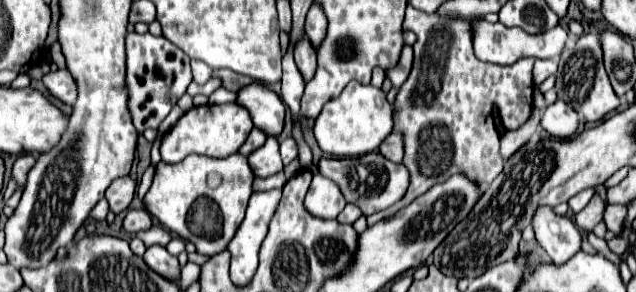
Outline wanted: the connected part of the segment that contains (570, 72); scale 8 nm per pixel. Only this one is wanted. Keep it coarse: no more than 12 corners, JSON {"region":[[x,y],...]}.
{"region":[[598,35],[562,51],[558,99],[590,123],[620,105]]}

